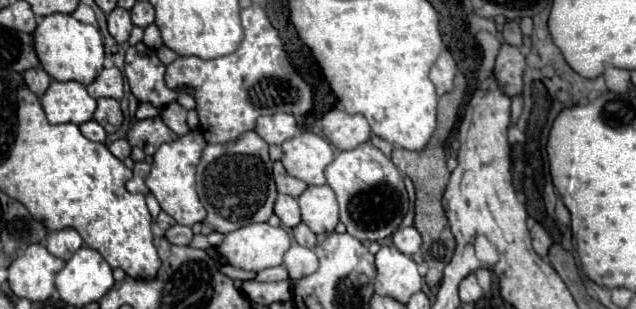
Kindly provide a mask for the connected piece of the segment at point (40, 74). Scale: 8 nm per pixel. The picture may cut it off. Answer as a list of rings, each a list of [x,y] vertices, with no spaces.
[[[31,68],[25,72],[25,82],[31,88],[31,92],[35,92],[41,98],[45,94],[45,90],[49,88],[51,76],[43,68]]]

